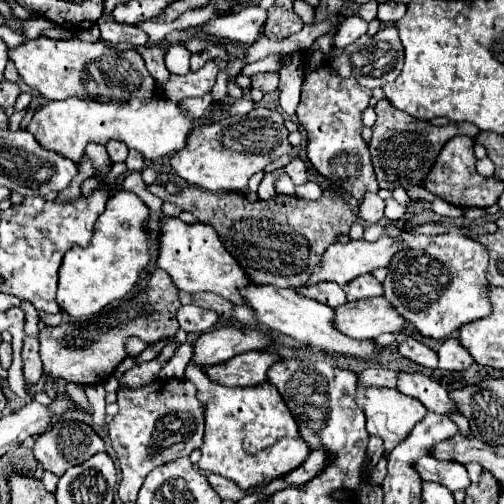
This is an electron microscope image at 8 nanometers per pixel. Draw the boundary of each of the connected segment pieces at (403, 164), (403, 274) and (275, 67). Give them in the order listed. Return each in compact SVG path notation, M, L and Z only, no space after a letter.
M382 98L374 106L374 110L376 110L378 118L376 118L376 124L372 126L374 134L372 134L372 140L368 146L370 146L370 154L372 154L372 162L374 162L376 180L378 180L380 188L386 188L386 190L392 190L394 186L402 186L402 188L424 186L422 180L428 176L428 172L434 166L444 144L454 136L478 132L478 128L468 122L434 126L430 122L418 120L418 118L394 108L386 98Z
M450 230L448 234L430 236L422 246L422 236L398 236L408 244L406 250L398 252L384 280L384 296L396 306L396 310L414 328L428 338L444 340L450 338L460 326L486 318L490 300L486 296L486 266L490 264L490 252L480 242Z
M269 55L268 57L257 62L247 64L241 71L241 74L252 77L262 72L278 72L282 67L282 56Z

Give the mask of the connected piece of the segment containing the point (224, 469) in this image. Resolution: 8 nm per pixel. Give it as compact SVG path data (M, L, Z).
M188 364L186 380L190 380L202 394L206 412L206 432L202 444L200 470L220 474L234 480L240 488L262 486L268 480L280 478L286 472L298 468L310 448L302 440L296 420L284 404L278 388L264 382L252 387L227 387L206 380L204 372L196 374L196 366Z

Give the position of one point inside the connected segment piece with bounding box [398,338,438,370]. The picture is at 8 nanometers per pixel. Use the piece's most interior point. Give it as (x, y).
(412, 349)

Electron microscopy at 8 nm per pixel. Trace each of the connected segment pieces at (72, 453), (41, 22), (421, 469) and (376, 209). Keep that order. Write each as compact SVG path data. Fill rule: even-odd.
M58 420L34 444L36 460L56 476L62 476L68 468L82 464L102 450L104 440L92 426L78 420Z
M44 18L26 20L26 22L22 22L22 26L24 26L24 36L26 36L26 38L36 38L36 36L40 36L44 30L54 28L54 24L48 22L48 20L44 20Z
M434 456L420 458L416 462L416 470L424 482L436 482L446 486L448 490L464 490L470 486L470 478L466 472L466 466L454 460L436 460Z
M366 192L366 196L358 204L358 214L364 222L376 224L384 216L384 200L378 194Z

